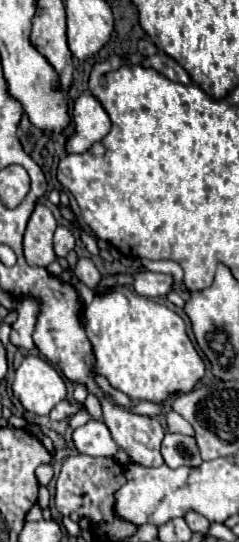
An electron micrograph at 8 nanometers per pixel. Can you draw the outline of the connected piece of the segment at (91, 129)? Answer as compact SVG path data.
M84 92L74 102L74 136L68 140L68 152L84 152L94 142L102 140L108 134L110 120L102 104L90 92Z

